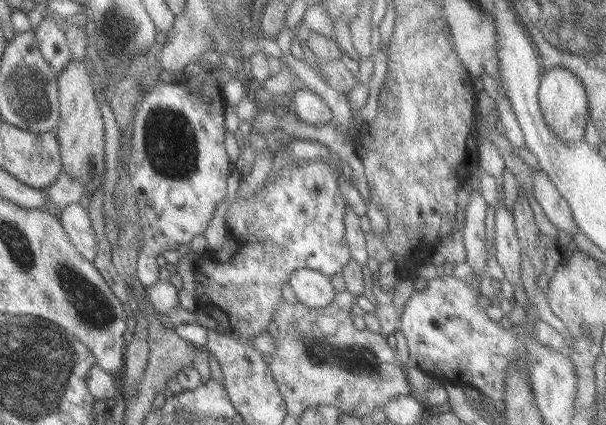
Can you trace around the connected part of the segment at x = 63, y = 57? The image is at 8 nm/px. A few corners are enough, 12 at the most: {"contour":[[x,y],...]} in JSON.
{"contour":[[50,17],[33,32],[59,74],[72,60],[65,32]]}

